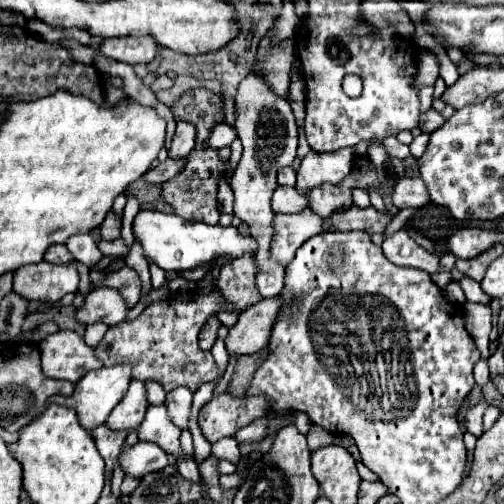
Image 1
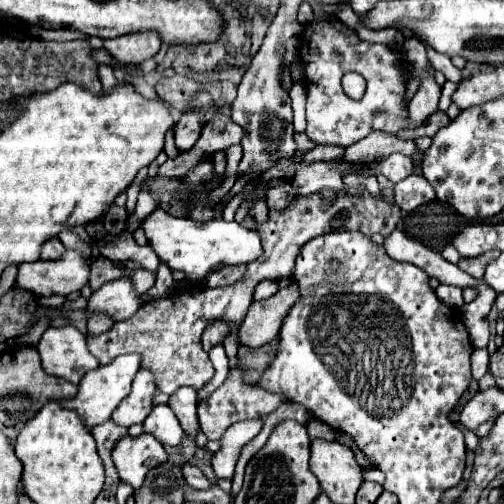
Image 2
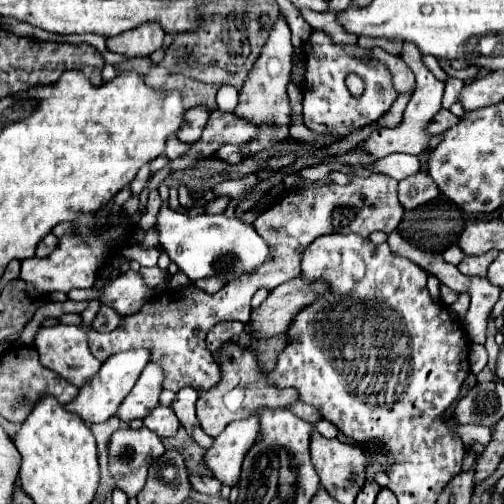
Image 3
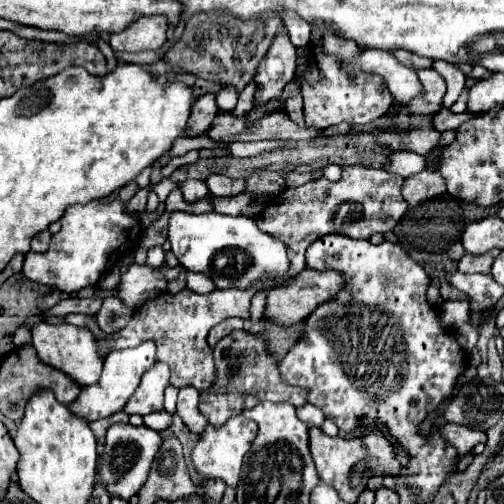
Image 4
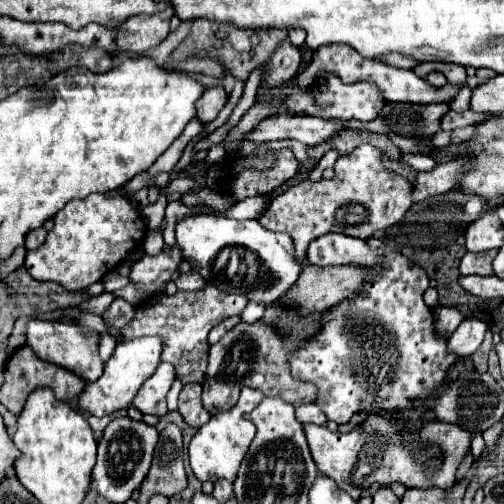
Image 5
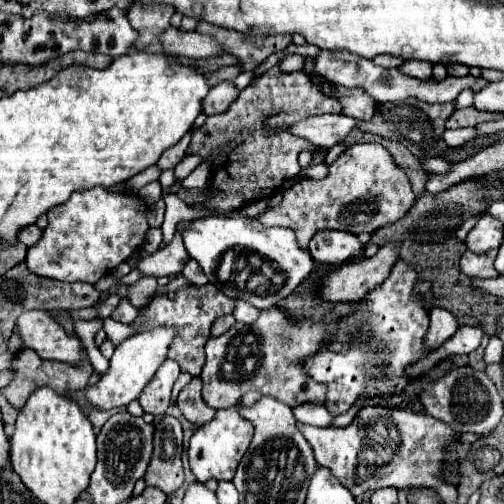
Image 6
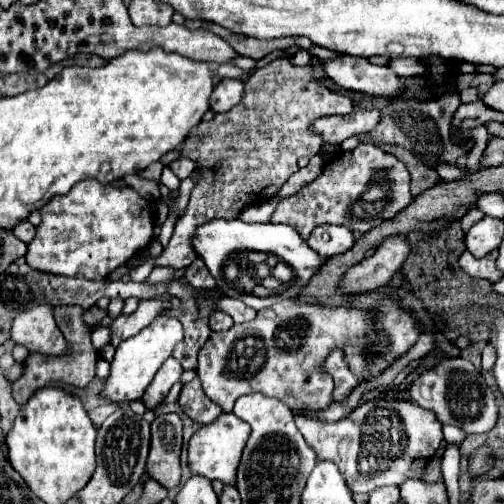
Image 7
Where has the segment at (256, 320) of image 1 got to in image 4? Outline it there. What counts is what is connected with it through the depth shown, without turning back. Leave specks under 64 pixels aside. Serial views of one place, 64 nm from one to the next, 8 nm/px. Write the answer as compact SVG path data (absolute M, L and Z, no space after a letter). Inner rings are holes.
M304 268L296 278L290 278L286 280L286 284L268 292L264 318L280 326L292 326L296 322L302 322L318 304L336 296L340 288L342 288L342 276L338 272L316 272L316 270Z

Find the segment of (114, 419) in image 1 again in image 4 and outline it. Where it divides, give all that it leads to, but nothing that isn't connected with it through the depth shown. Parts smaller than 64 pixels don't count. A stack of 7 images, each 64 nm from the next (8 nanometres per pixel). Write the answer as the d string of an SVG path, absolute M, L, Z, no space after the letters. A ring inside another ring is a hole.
M156 362L152 368L148 368L148 372L144 372L136 392L130 396L128 404L124 406L124 412L128 416L132 414L146 416L150 412L162 410L166 386L168 386L168 366Z

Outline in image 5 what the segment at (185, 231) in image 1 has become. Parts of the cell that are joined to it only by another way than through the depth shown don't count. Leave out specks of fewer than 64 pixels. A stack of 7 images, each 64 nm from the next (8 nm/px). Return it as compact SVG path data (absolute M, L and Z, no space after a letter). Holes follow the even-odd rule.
M194 214L188 218L182 218L176 222L176 246L182 252L182 258L208 280L208 284L216 284L220 290L230 292L232 280L226 276L226 268L218 270L216 260L226 248L246 248L252 250L260 260L260 272L266 274L266 280L270 280L268 288L254 288L254 290L242 290L250 300L274 304L280 300L280 296L298 280L300 272L306 264L298 264L294 258L292 240L284 236L282 232L270 232L258 224L258 220L234 220L228 216L214 216L214 214Z

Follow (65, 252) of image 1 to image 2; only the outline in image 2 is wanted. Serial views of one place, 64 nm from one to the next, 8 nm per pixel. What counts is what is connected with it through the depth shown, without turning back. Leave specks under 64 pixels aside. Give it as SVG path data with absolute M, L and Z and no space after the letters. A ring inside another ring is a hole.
M52 238L48 240L44 246L42 246L42 260L58 260L62 254L64 254L64 246L58 238Z

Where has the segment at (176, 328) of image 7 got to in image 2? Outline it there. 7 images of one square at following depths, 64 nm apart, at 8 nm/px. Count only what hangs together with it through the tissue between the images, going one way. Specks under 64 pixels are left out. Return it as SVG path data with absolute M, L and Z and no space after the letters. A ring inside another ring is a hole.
M124 354L124 356L118 356L112 364L106 364L106 366L100 366L98 370L90 370L78 384L78 392L74 398L70 400L60 400L60 404L64 408L70 408L74 412L78 412L80 420L84 426L88 428L94 428L98 424L104 424L106 420L110 420L112 412L116 410L116 406L122 402L122 398L128 396L130 392L130 384L136 376L136 372L140 370L140 356L136 354Z

